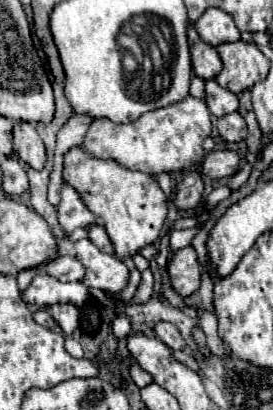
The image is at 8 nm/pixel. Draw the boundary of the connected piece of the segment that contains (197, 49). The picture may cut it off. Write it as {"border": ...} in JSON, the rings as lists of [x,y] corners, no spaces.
{"border":[[[193,25],[189,27],[189,49],[191,49],[191,65],[193,65],[193,75],[201,77],[203,81],[215,79],[219,75],[219,71],[223,69],[221,59],[217,55],[217,49],[203,43],[197,35],[197,31],[193,29]]]}

